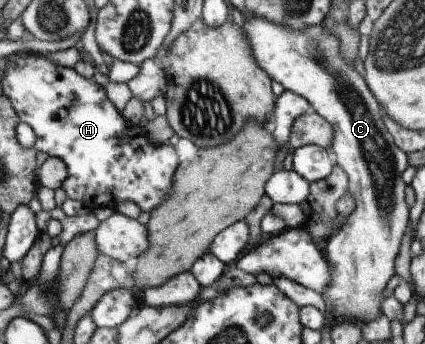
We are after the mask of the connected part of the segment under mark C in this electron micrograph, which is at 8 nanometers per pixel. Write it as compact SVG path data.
M260 17L249 18L244 20L239 20L243 28L243 33L246 35L247 41L250 43L250 48L255 58L255 61L258 63L258 66L271 78L282 85L283 90L289 90L294 94L302 96L304 100L307 100L307 103L310 106L310 110L314 111L317 115L320 115L329 125L333 126L333 138L331 145L332 152L334 152L336 164L346 173L347 176L347 192L350 193L355 198L355 207L354 210L347 216L346 222L326 239L326 245L324 246L322 253L324 254L324 260L327 262L327 269L329 272L329 277L326 283L326 288L321 294L322 299L325 302L325 308L327 309L326 316L329 317L330 322L338 322L346 318L346 320L354 321L358 326L370 322L381 315L380 312L380 302L384 298L382 292L388 284L388 280L392 278L394 273L394 258L398 254L398 246L400 246L400 238L404 236L404 230L406 230L406 224L408 224L408 208L404 203L404 187L406 186L400 177L401 172L409 165L408 156L404 154L404 151L401 151L393 142L390 136L390 133L386 130L384 123L381 119L380 106L378 101L374 98L374 95L368 90L366 83L362 77L362 73L359 68L351 67L347 61L339 55L338 45L339 40L336 40L336 37L331 34L331 31L328 31L324 26L323 22L320 25L314 25L309 27L304 27L299 31L293 31L289 28L283 27L281 24L272 23L266 19L261 19Z

